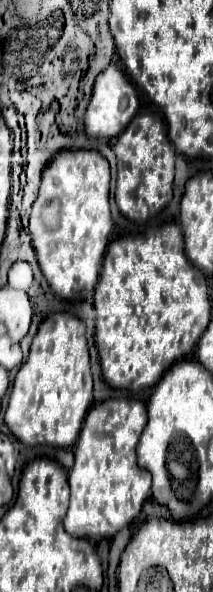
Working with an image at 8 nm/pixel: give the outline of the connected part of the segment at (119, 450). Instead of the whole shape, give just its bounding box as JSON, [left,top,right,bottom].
[64,398,152,540]

